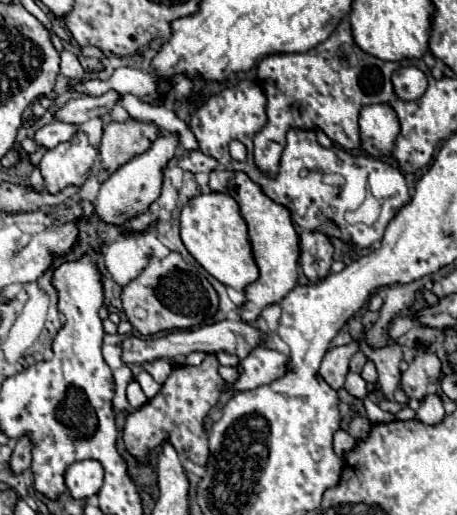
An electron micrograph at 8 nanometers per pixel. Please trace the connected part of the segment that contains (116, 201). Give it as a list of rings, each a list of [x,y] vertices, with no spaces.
[[[169,133],[169,135],[161,135],[157,141],[153,141],[151,149],[145,151],[143,155],[133,157],[129,163],[121,165],[99,189],[97,199],[93,201],[95,213],[105,221],[105,223],[113,223],[113,225],[121,225],[127,219],[147,211],[147,207],[159,197],[161,193],[161,179],[163,179],[163,169],[167,165],[167,161],[175,155],[175,147],[179,145],[177,135]]]

